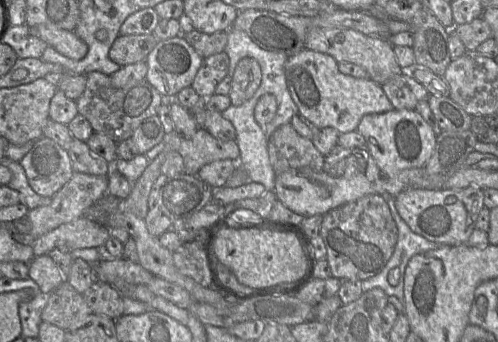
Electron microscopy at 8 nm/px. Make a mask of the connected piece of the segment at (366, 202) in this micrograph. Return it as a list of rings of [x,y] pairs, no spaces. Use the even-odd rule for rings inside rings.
[[[369,194],[323,215],[320,236],[326,245],[326,260],[333,277],[363,281],[383,270],[397,243],[397,226],[387,197]]]

